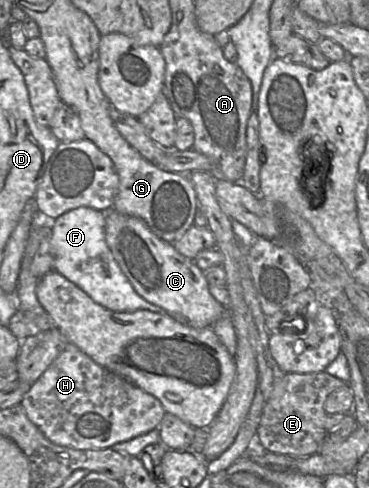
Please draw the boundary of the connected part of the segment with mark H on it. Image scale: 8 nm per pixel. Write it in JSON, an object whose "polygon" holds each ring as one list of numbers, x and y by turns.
{"polygon":[[68,343,31,385,21,405,48,440,80,450,109,449,145,434,158,428,166,413,156,397,106,370]]}

